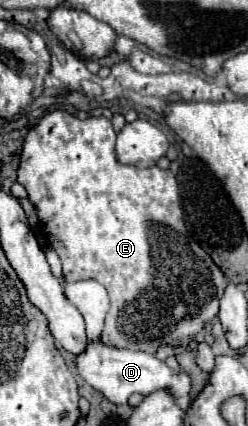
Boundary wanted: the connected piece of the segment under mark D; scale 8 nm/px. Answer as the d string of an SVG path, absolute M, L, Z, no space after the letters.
M88 341L86 349L82 353L78 353L78 355L74 355L74 363L76 363L78 375L88 385L92 385L98 393L102 393L108 401L112 401L116 405L124 405L132 393L150 395L150 393L154 393L158 389L170 389L176 395L178 405L182 409L190 407L190 397L188 397L188 393L190 393L190 377L184 371L180 371L180 373L170 371L170 367L166 363L158 361L150 353L118 349L118 347L104 345L102 341Z

